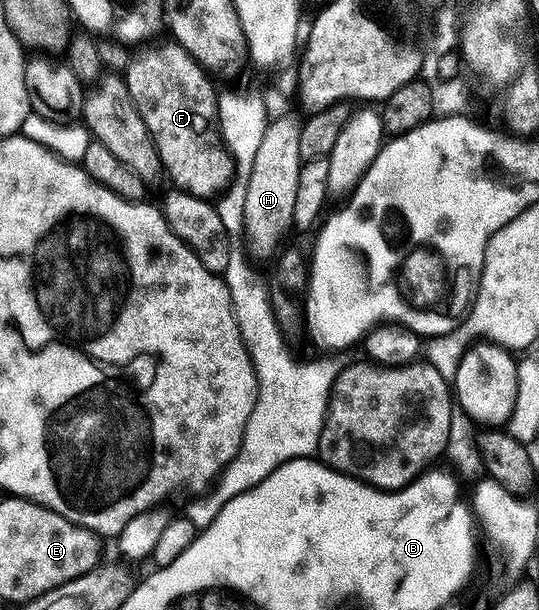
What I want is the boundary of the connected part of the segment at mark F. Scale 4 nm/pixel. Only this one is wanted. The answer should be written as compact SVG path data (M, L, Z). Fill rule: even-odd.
M167 44L157 49L141 48L141 53L129 60L122 76L128 85L130 99L134 99L134 107L138 107L138 115L142 115L142 123L146 123L146 131L150 131L154 139L154 147L164 164L164 173L173 181L171 184L183 193L212 199L223 194L234 181L232 154L218 128L218 89L212 86L213 78L181 45Z

